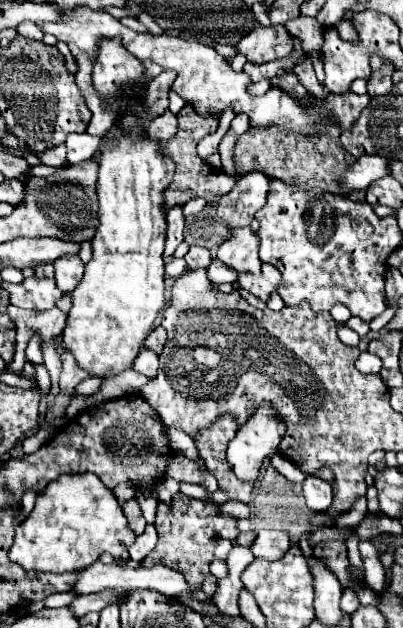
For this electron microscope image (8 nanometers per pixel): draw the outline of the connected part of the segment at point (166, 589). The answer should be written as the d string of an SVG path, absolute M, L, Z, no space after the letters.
M95 562L83 570L77 570L77 582L73 584L73 592L75 594L91 594L91 592L103 592L107 588L115 588L115 590L139 590L139 588L151 588L151 590L157 590L165 596L179 596L179 594L191 594L195 600L205 600L205 592L203 588L193 588L183 572L159 562L151 568L147 566L139 566L139 568L127 568L127 566L117 566L117 564L101 564L101 562Z

